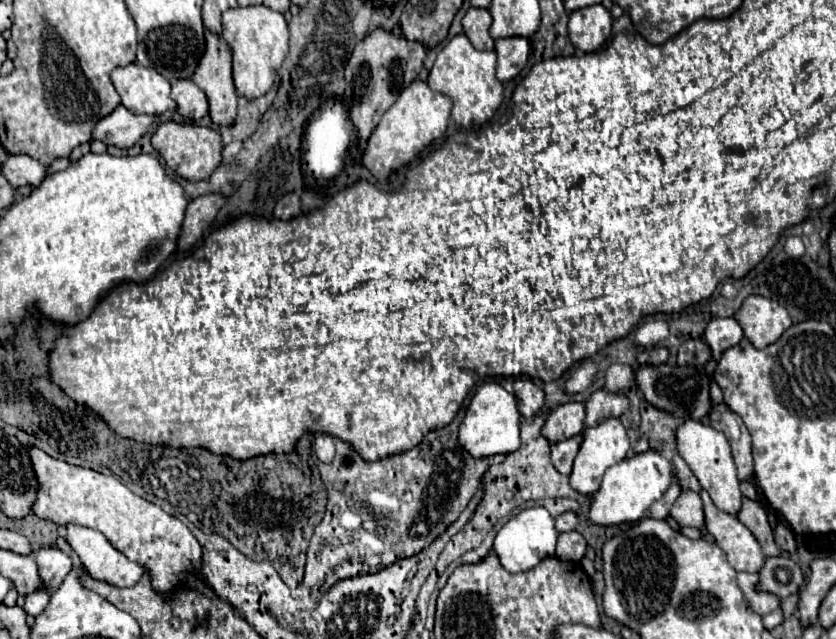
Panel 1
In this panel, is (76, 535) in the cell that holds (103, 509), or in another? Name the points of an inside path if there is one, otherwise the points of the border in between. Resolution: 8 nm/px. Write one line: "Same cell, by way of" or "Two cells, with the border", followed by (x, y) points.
Two cells, with the border (62, 529), (67, 524), (76, 524), (98, 530), (119, 552), (122, 552), (129, 560), (144, 566), (144, 569)

